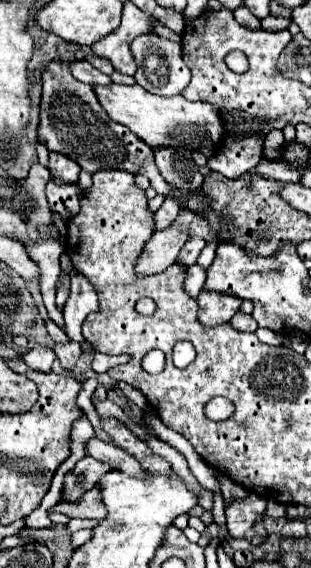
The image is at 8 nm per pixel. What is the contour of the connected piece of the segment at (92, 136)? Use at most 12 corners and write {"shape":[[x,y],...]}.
{"shape":[[51,61],[37,139],[83,171],[145,175],[169,195],[145,147],[113,123],[91,85]]}

